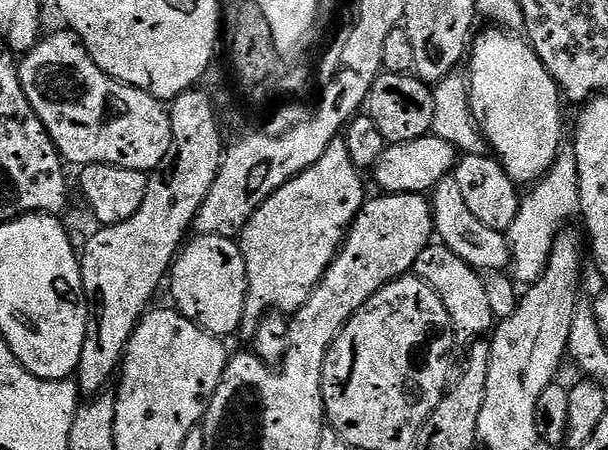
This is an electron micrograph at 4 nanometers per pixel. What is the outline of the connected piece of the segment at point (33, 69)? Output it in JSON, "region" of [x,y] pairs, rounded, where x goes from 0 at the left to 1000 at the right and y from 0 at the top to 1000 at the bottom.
{"region":[[[102,71],[59,91],[30,138],[35,193],[54,247],[84,302],[97,347],[105,360],[117,364],[118,358],[123,371],[191,367],[247,387],[250,376],[268,360],[281,324],[281,256],[276,236],[238,202],[186,178],[178,162],[166,158],[166,149],[160,149],[160,140],[153,140],[146,113],[122,71]]]}

